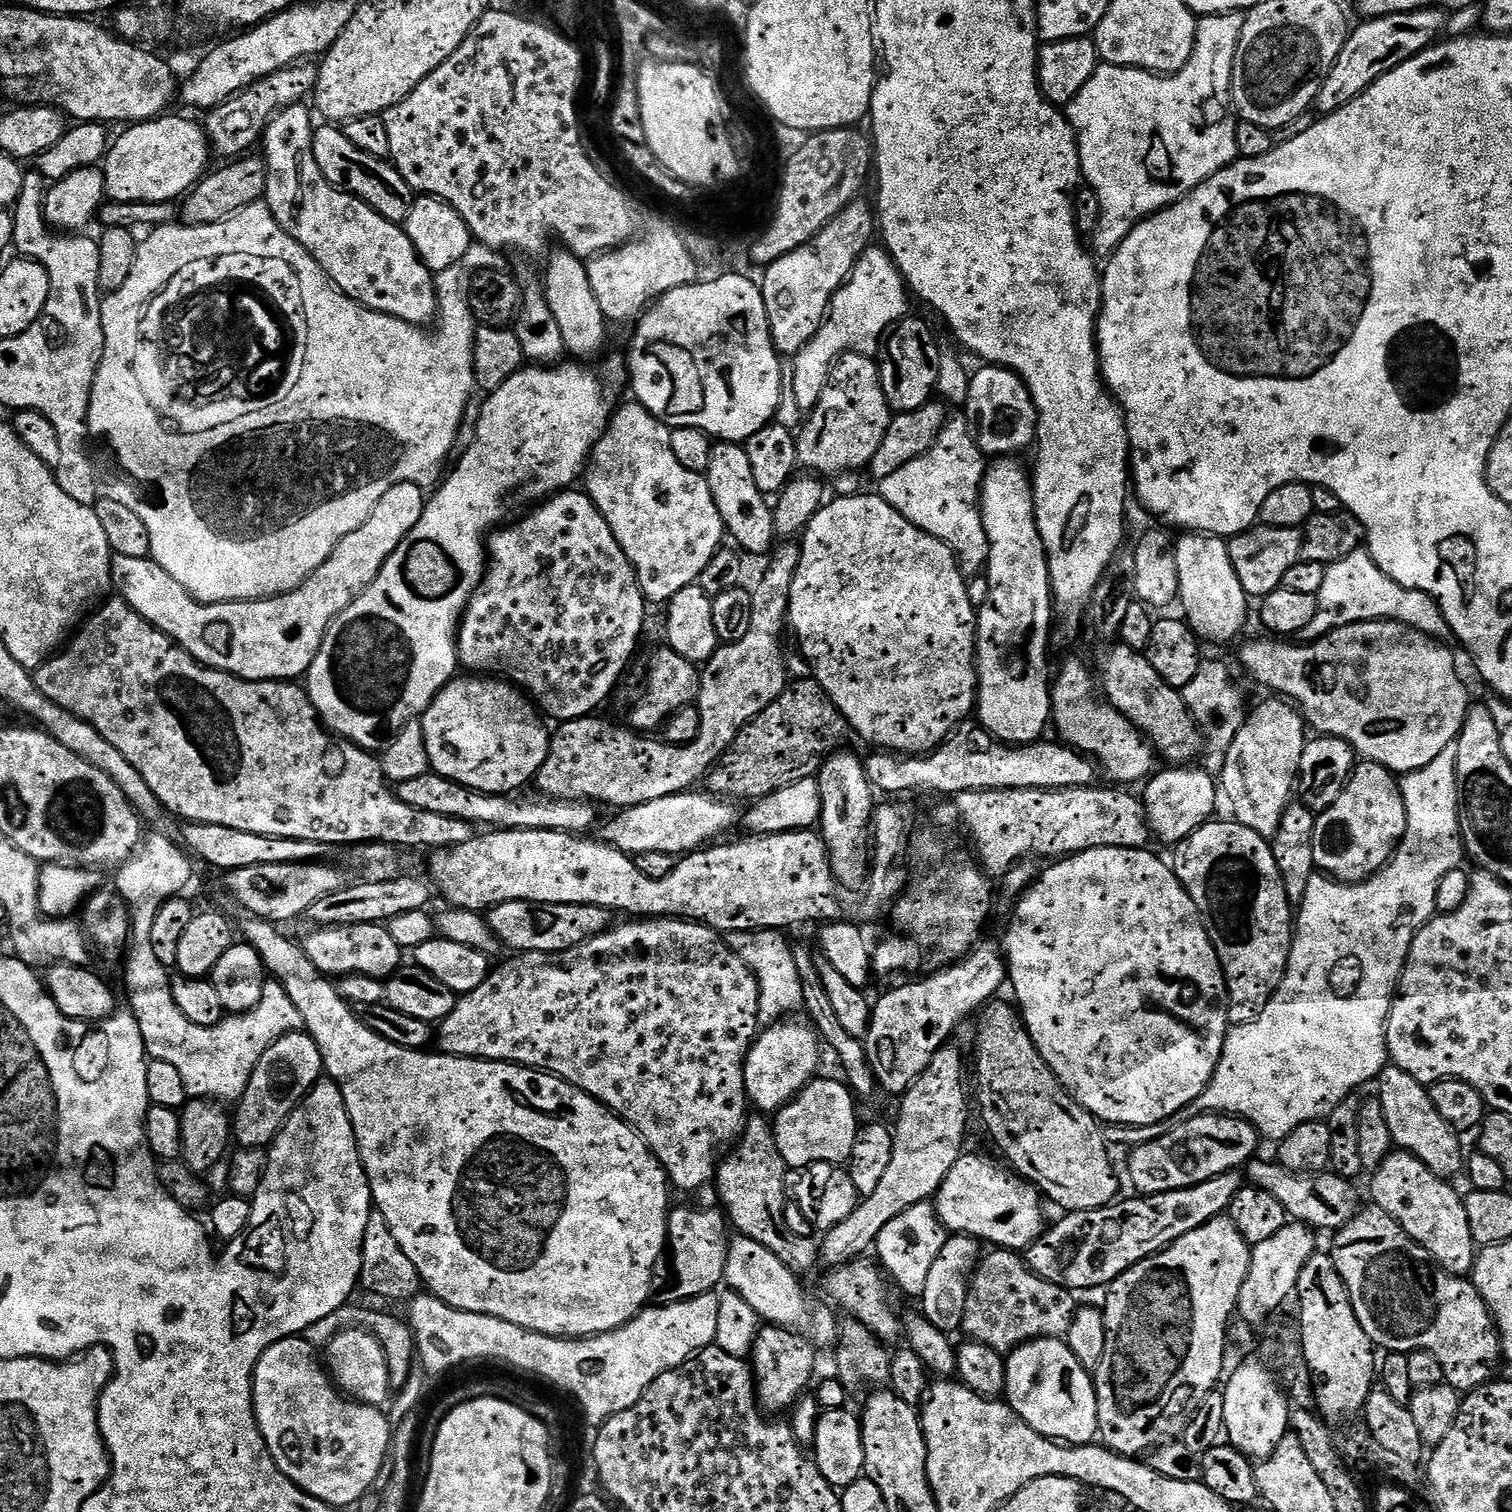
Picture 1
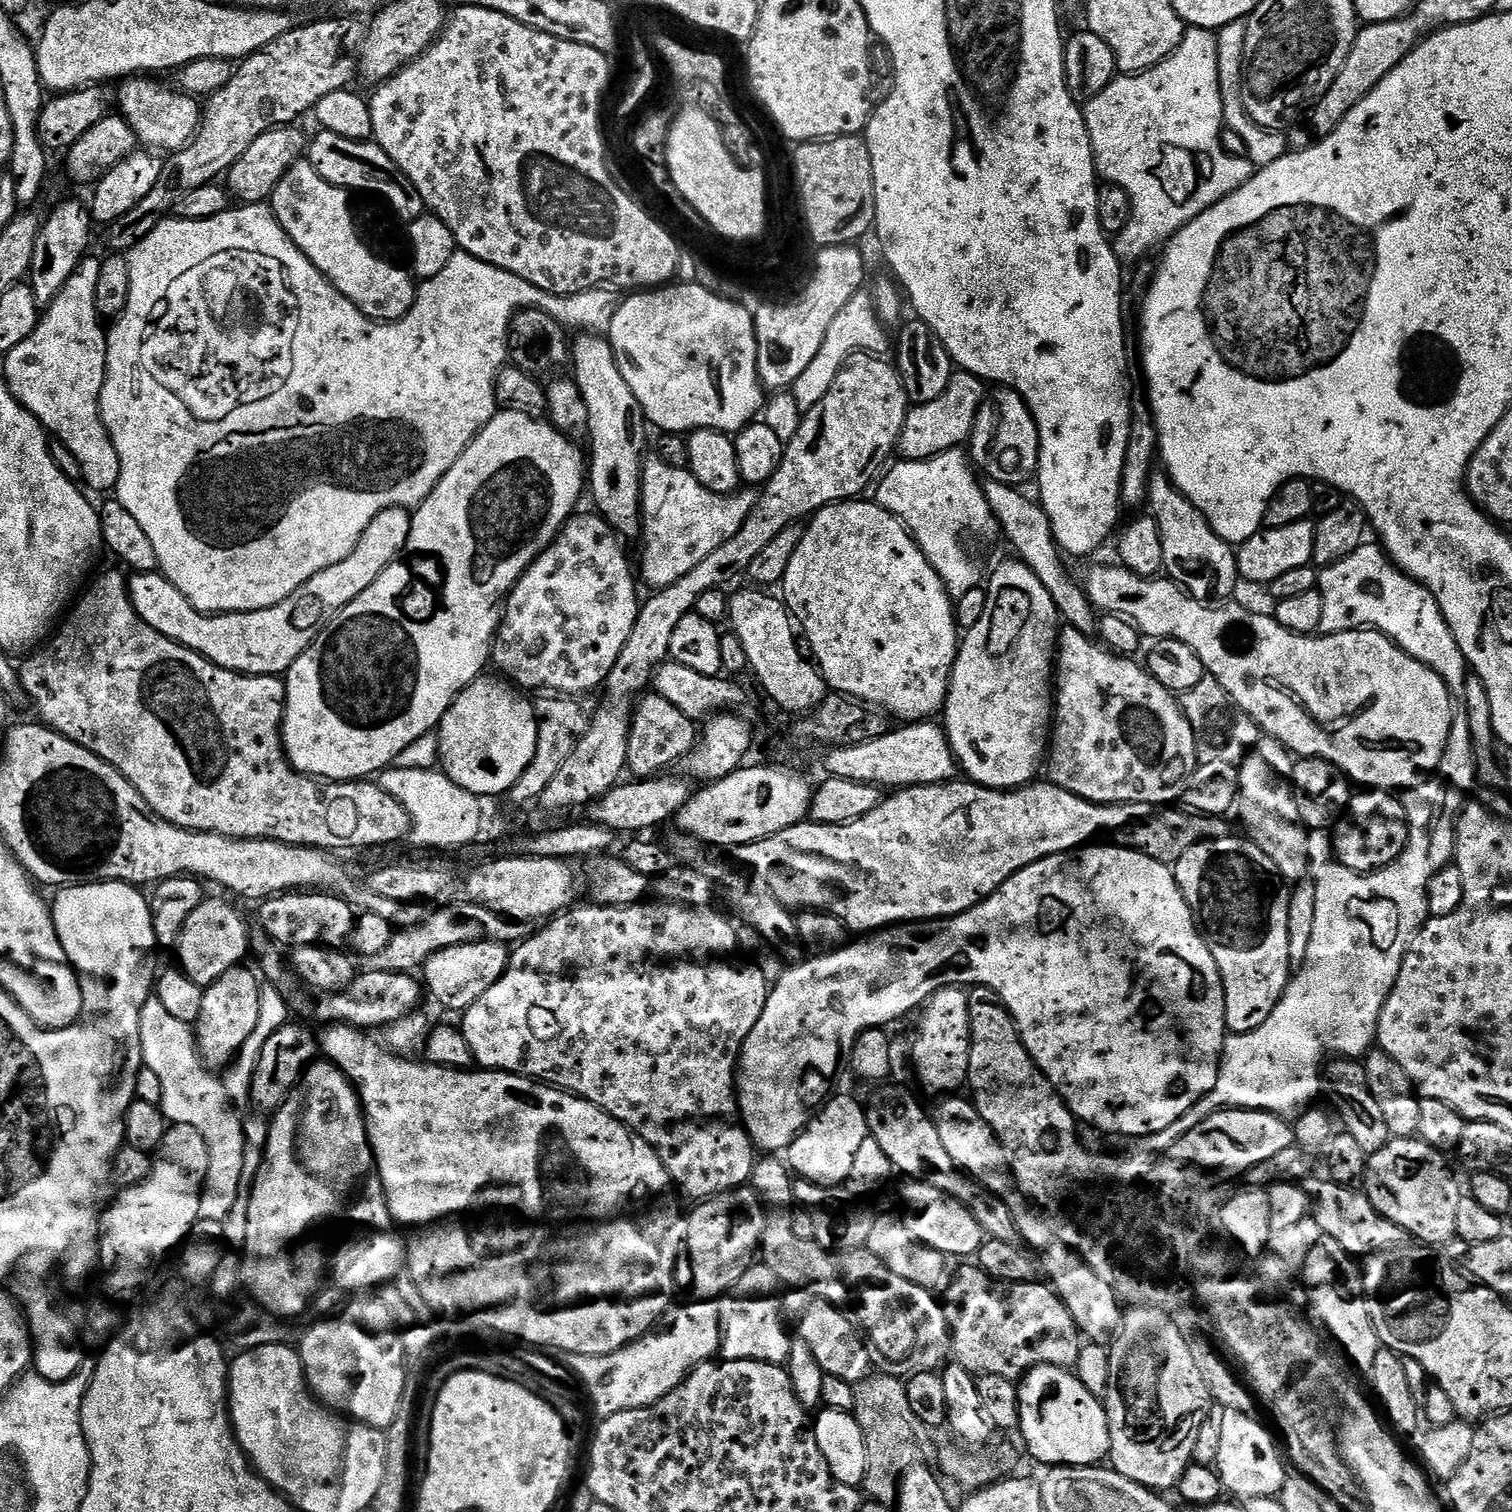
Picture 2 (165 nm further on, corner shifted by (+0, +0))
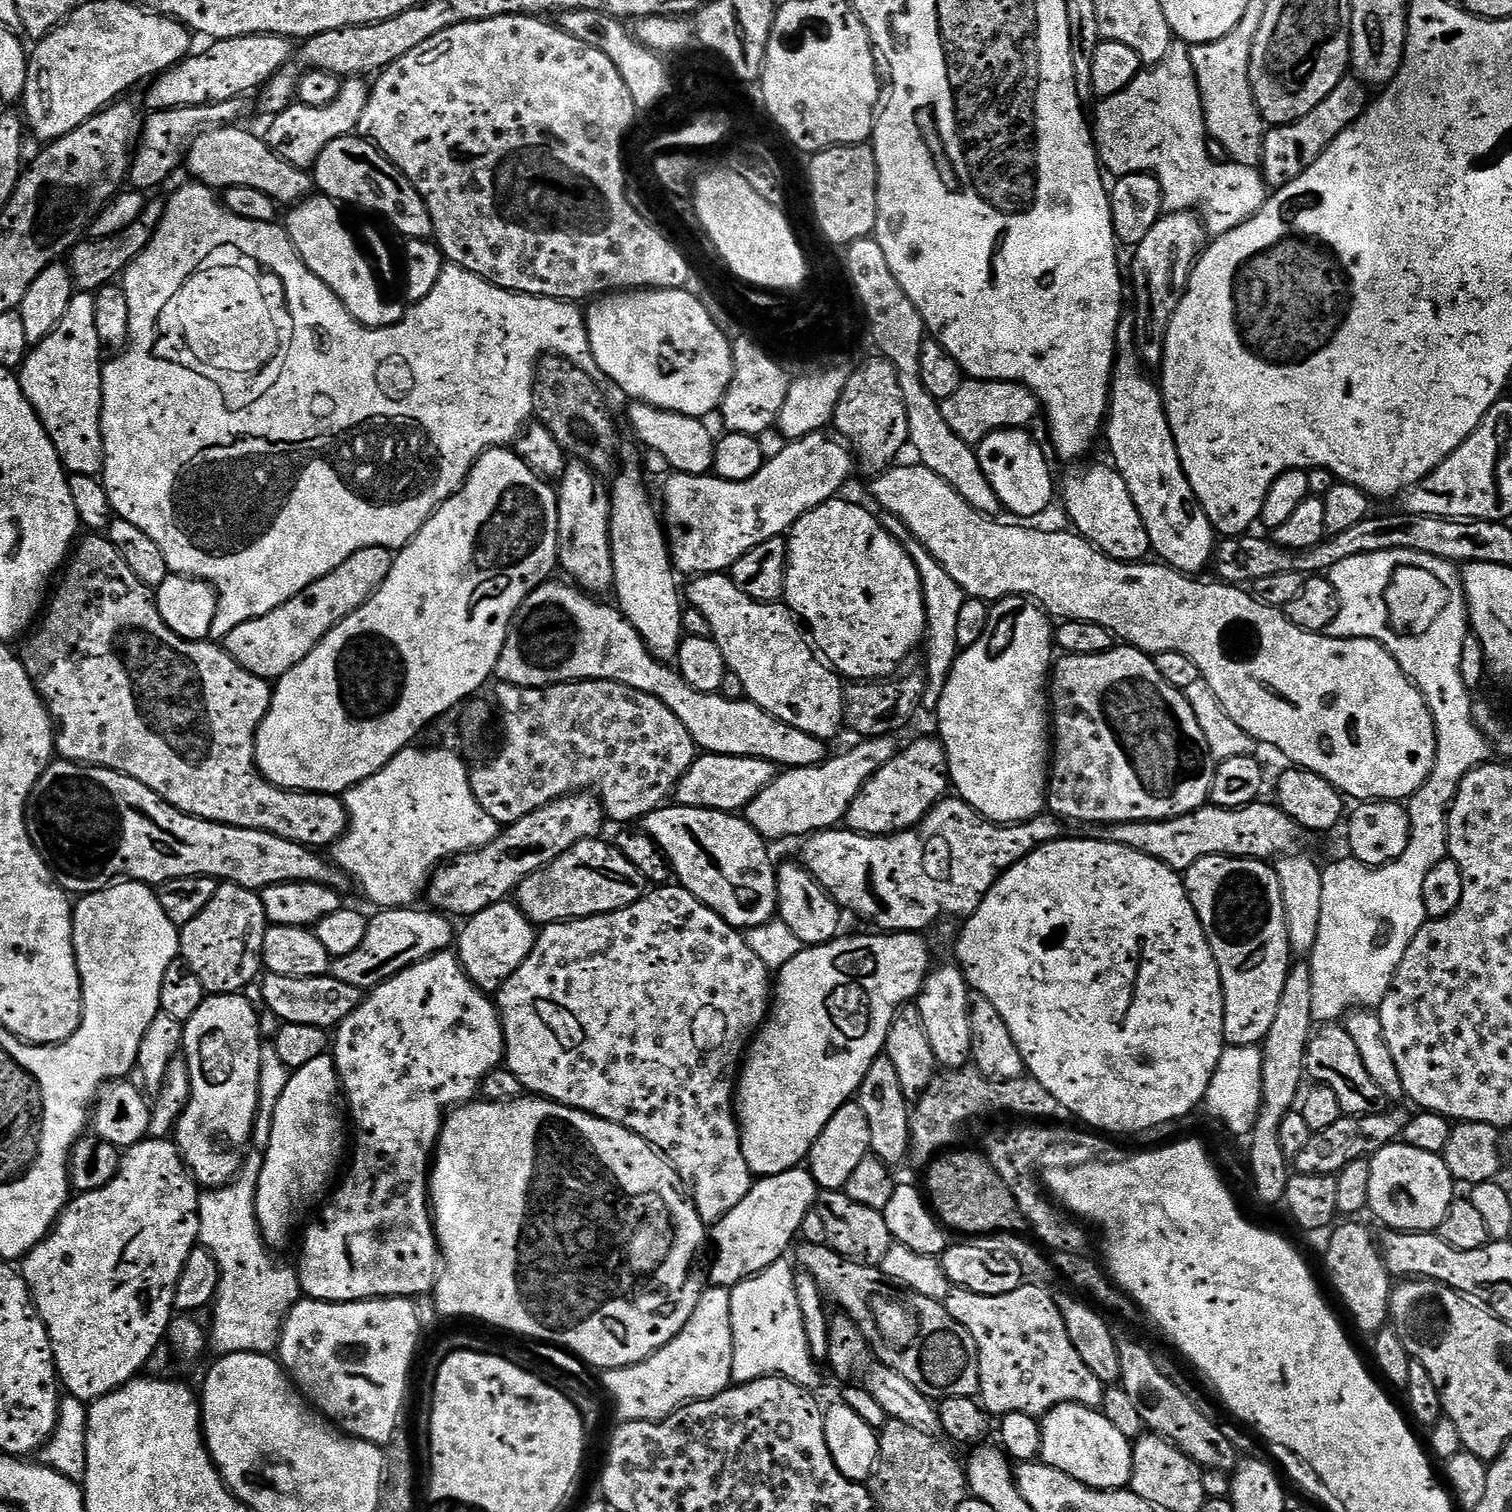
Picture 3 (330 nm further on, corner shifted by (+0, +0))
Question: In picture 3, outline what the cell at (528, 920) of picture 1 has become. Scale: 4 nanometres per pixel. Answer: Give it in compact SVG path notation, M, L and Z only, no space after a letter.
M401 906L377 911L377 916L373 915L369 919L366 938L362 938L361 945L350 954L335 957L330 975L338 982L346 982L346 986L371 990L412 964L437 956L439 952L449 951L454 944L453 921L439 911L427 911L423 912L420 906Z

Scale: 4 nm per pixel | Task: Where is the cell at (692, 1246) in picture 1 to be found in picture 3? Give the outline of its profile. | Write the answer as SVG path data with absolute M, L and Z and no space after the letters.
M804 1166L757 1179L750 1194L746 1194L734 1210L711 1225L710 1244L716 1247L712 1256L711 1283L730 1290L746 1278L757 1276L766 1266L785 1259L793 1247L792 1239L801 1235L807 1212L815 1209L817 1195L816 1179Z

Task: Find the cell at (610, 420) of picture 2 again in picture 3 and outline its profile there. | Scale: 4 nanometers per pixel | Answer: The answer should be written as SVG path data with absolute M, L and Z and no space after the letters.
M628 464L616 476L612 488L610 484L610 503L612 513L608 519L614 578L612 588L616 592L615 603L620 613L638 630L646 646L662 661L675 661L676 651L685 635L686 613L680 609L682 588L676 585L677 573L672 567L672 554L668 537L662 527L661 519L652 510L652 500L648 488L640 481L639 467Z

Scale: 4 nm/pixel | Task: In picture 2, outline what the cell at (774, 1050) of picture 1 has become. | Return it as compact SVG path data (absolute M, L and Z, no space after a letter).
M1085 846L1075 854L1060 852L1056 856L1047 856L1018 870L998 891L990 894L981 904L963 912L961 916L889 926L813 957L813 960L805 959L781 971L779 978L771 985L762 1018L758 1018L758 1023L754 1025L754 1030L750 1030L740 1051L736 1077L740 1119L744 1121L744 1128L753 1145L764 1154L783 1153L796 1141L796 1135L808 1125L814 1113L833 1091L832 1079L840 1072L840 1059L843 1056L845 1059L846 1054L851 1053L854 1042L866 1029L884 1028L895 1020L902 1019L907 1012L915 1013L921 1005L931 1000L939 988L949 986L989 988L993 997L1012 1015L1012 1021L1020 1032L1020 1041L1026 1046L1030 1058L1038 1065L1043 1076L1055 1086L1072 1115L1077 1121L1090 1124L1105 1134L1113 1132L1116 1136L1129 1138L1158 1134L1158 1130L1174 1126L1174 1122L1178 1122L1178 1118L1182 1118L1182 1114L1186 1114L1190 1106L1210 1094L1210 1090L1214 1090L1214 1082L1218 1082L1220 1057L1224 1054L1226 1039L1224 987L1218 962L1214 962L1214 954L1210 954L1204 934L1196 926L1196 916L1178 886L1175 871L1169 865L1129 848Z

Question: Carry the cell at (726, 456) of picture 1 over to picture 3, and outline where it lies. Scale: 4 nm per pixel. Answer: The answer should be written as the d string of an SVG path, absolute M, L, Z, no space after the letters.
M633 403L626 415L636 431L636 436L645 449L658 450L669 462L673 473L681 472L691 476L707 476L713 471L712 463L716 453L716 440L703 419L683 416L677 412L663 412L649 404Z

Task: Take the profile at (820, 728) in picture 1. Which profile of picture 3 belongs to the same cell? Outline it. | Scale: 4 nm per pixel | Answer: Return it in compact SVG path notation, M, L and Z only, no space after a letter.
M904 676L901 680L888 678L883 682L852 682L844 689L844 722L847 731L857 732L857 737L890 736L911 722L922 708L925 677Z

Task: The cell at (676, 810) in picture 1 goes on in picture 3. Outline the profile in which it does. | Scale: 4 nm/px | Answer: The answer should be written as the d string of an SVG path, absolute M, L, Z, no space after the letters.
M895 735L874 736L856 742L860 744L854 745L849 752L833 755L818 766L781 771L743 809L743 818L768 842L788 840L791 836L807 838L813 832L835 829L850 810L854 798L858 798L858 790L862 790L886 762L894 759L898 751L896 740Z

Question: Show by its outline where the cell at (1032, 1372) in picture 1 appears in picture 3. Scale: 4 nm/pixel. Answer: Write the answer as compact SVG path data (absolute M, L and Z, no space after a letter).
M1060 1404L1057 1408L1050 1409L1042 1417L1040 1425L1042 1446L1040 1456L1043 1463L1062 1470L1062 1474L1070 1474L1078 1482L1091 1488L1101 1488L1107 1492L1124 1490L1132 1483L1132 1444L1121 1432L1114 1430L1114 1422L1104 1416L1103 1411L1087 1408L1081 1404Z

